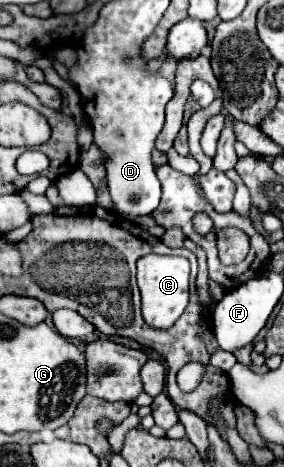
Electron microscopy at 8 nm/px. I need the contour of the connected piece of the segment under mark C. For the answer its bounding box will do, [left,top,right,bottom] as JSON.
[137,255,189,329]

